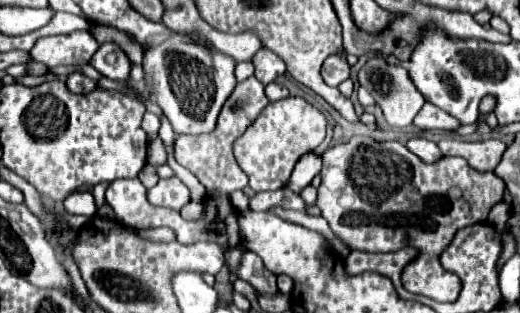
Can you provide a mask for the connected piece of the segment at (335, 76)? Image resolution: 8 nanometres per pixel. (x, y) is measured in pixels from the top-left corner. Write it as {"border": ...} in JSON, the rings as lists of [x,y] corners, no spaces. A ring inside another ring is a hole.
{"border":[[[330,56],[322,64],[322,78],[328,86],[338,86],[350,76],[350,66],[342,56]]]}

